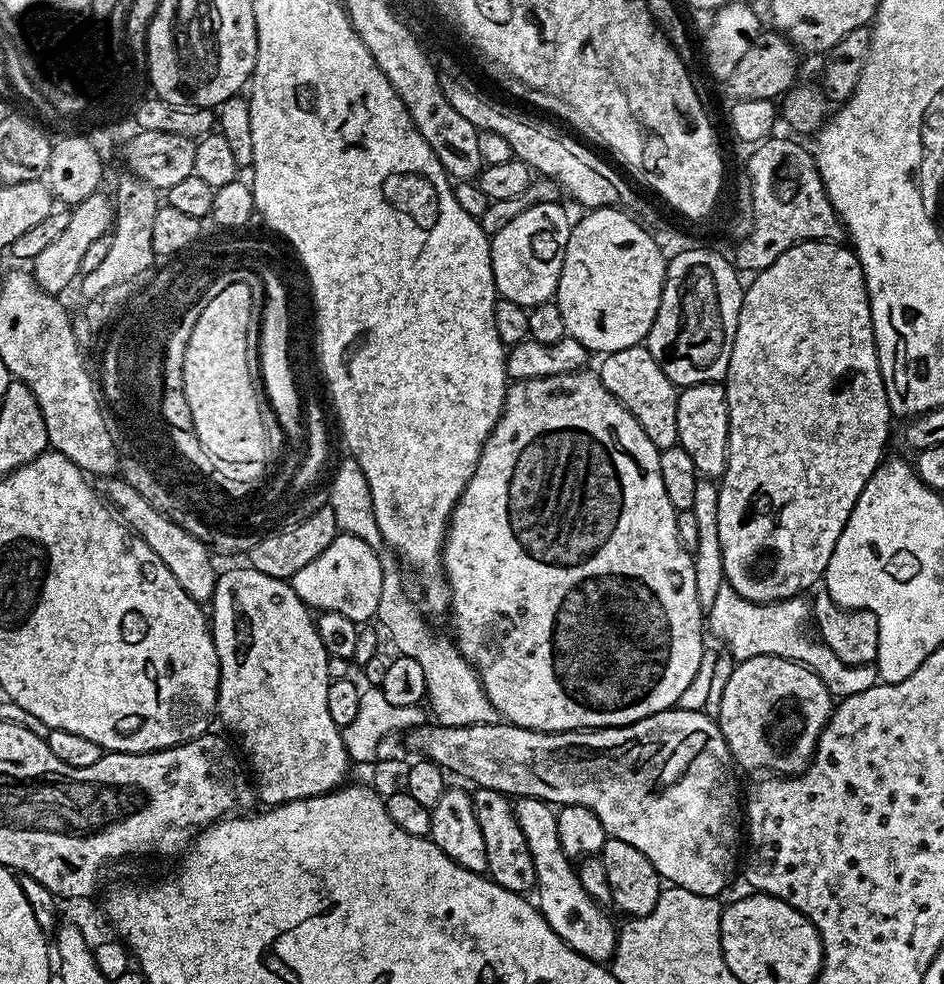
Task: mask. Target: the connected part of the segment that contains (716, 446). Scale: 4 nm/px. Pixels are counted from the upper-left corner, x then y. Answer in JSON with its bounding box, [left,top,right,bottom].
[676,382,728,478]

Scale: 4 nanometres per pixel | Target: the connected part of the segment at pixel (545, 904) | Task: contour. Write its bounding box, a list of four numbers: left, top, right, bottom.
[514,796,617,964]

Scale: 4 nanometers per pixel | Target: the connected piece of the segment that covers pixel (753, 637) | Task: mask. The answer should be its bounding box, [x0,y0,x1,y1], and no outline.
[706,586,878,698]

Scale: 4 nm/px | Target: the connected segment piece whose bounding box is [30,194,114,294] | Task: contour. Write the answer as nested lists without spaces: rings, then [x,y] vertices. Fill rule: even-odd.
[[[97,194],[86,198],[81,204],[75,205],[70,211],[70,223],[66,225],[66,230],[38,254],[36,260],[31,261],[30,273],[37,286],[44,292],[51,294],[60,294],[63,288],[68,288],[72,284],[72,279],[81,275],[82,254],[98,238],[109,235],[110,229],[114,224],[114,204],[111,199],[108,200],[103,194]]]

